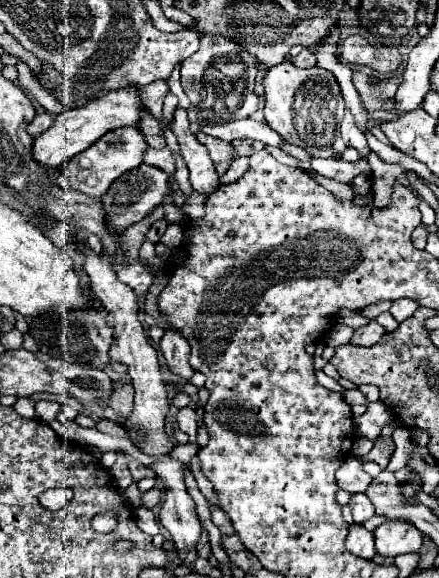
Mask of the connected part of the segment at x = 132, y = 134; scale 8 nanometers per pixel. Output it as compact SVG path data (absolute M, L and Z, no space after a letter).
M136 124L116 128L114 132L102 136L102 140L96 140L94 146L86 148L84 152L80 152L74 158L70 158L64 166L64 172L58 180L58 184L66 190L78 190L90 198L100 198L118 176L122 176L126 170L138 168L142 164L146 150L148 150L146 138L142 136L142 132L138 132Z

